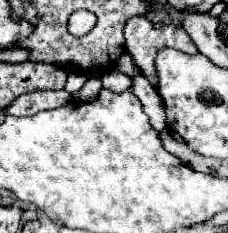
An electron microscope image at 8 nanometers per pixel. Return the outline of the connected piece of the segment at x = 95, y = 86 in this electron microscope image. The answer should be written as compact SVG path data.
M87 79L87 83L81 87L81 91L75 93L75 99L81 101L93 101L101 91L101 81L99 79Z

